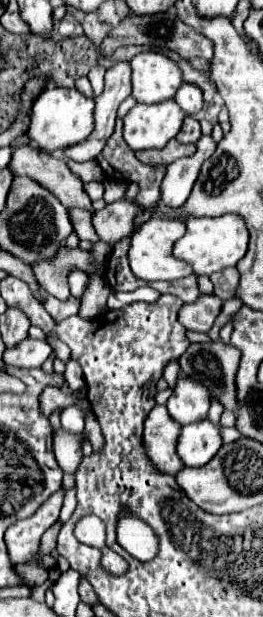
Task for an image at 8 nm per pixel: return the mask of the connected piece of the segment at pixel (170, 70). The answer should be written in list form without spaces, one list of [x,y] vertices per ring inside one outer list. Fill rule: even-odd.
[[[145,51],[131,61],[133,71],[133,97],[139,103],[153,105],[173,99],[181,79],[181,69],[167,55],[157,51]]]

